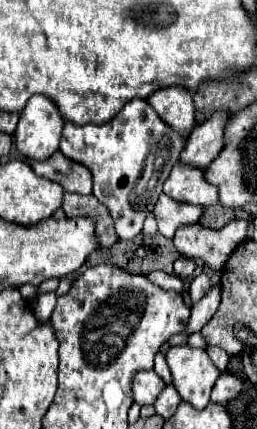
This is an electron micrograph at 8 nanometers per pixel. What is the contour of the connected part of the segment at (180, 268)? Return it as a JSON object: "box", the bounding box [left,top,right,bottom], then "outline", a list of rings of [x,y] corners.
{"box":[175,259,195,279],"outline":[[[177,259],[175,261],[175,275],[177,277],[187,279],[187,277],[193,275],[193,271],[195,271],[195,261],[193,259]]]}

